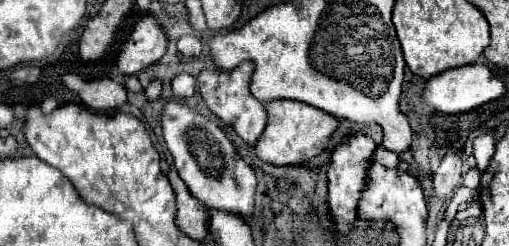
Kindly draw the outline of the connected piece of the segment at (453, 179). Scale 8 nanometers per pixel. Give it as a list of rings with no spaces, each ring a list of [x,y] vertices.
[[[446,154],[434,172],[434,194],[448,198],[462,180],[462,158],[458,154]]]

